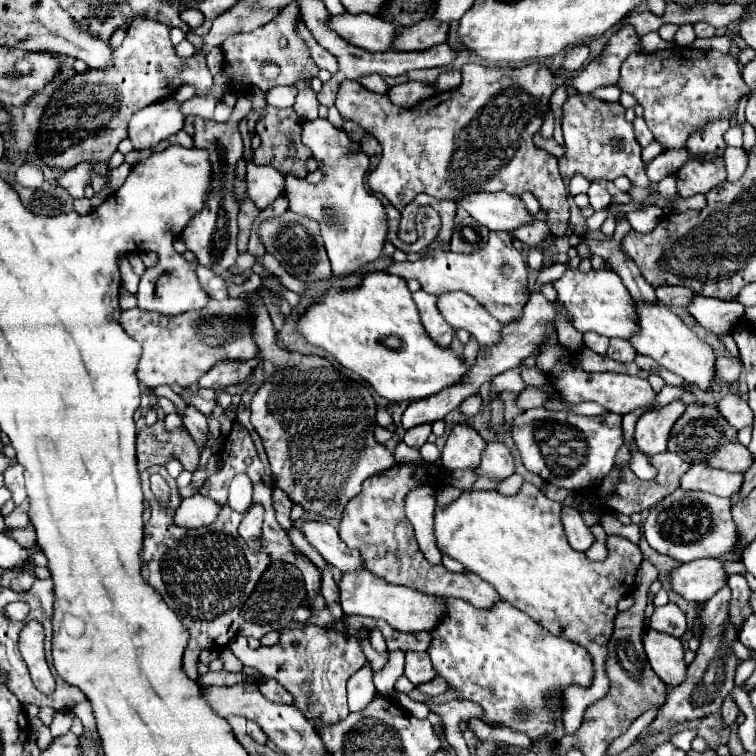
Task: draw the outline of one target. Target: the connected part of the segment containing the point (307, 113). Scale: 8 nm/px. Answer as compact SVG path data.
M305 77L301 81L295 83L295 87L299 89L299 95L297 95L297 101L293 105L293 109L297 111L297 115L305 121L313 121L317 119L317 109L319 109L319 101L317 101L317 95L309 89L309 79L311 77Z

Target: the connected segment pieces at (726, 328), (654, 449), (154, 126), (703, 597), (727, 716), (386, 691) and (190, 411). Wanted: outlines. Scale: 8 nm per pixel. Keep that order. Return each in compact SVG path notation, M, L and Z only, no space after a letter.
M693 295L691 305L687 307L689 315L713 335L727 335L733 331L733 325L743 315L743 305L735 301L719 301L713 297Z
M673 401L655 411L645 411L635 427L635 445L643 455L657 455L667 451L667 439L673 423L683 415L685 405Z
M175 97L157 101L131 117L129 139L135 149L151 149L159 141L181 131L185 125L185 115Z
M697 559L673 571L671 587L689 601L707 601L727 583L727 577L721 559Z
M727 695L727 699L723 701L721 715L723 715L725 725L733 725L733 723L735 723L735 719L737 719L737 715L739 715L739 707L737 707L737 703L733 701L731 695Z
M391 651L389 655L391 657L389 657L389 663L385 665L385 669L381 669L379 673L375 673L375 677L373 677L377 693L381 697L387 697L387 699L395 693L393 685L399 679L399 675L403 673L403 661L405 661L405 655L401 651Z
M185 407L185 411L183 411L183 425L185 425L185 429L191 433L191 437L199 445L205 443L205 437L207 437L207 417L199 409Z

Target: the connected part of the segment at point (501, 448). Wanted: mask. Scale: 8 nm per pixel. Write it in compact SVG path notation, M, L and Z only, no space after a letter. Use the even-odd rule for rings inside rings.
M489 443L487 445L487 459L483 459L481 467L477 469L477 481L473 483L471 491L497 491L499 481L513 475L513 455L503 443Z

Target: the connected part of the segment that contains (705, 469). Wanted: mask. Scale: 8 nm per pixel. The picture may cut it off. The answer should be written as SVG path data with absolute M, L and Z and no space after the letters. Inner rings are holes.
M693 465L681 479L685 491L707 491L717 497L733 497L743 485L743 473L727 473L709 465Z

